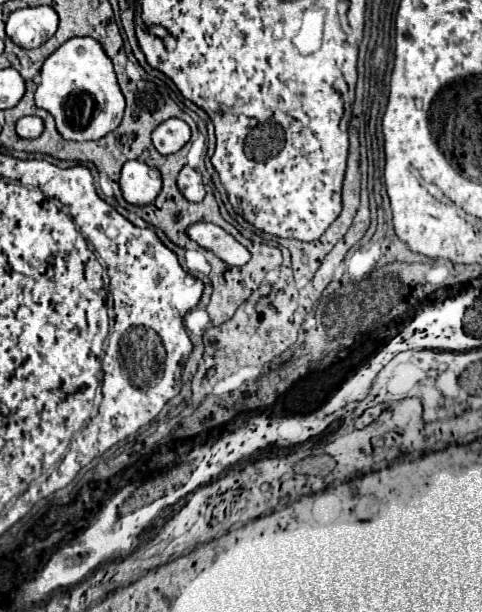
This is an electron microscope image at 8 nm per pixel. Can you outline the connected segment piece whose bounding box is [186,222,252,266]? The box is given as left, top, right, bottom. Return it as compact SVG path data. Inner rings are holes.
M196 222L186 228L186 234L198 246L214 252L230 266L244 266L252 256L232 234L212 222Z

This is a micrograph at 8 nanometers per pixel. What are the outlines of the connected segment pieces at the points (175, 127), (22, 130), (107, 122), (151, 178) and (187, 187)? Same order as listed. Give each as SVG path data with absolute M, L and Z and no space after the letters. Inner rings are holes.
M170 118L152 132L152 144L160 154L176 154L188 140L190 128L180 118Z
M24 116L16 124L16 132L20 138L38 138L44 130L44 122L40 116Z
M90 36L70 38L50 54L40 70L36 106L54 116L56 128L66 140L100 140L116 130L124 114L124 96L116 82L112 60L106 56L102 44Z
M128 160L122 166L120 188L128 204L134 204L134 206L152 204L152 200L156 200L162 188L160 172L140 160Z
M188 164L180 170L178 174L178 190L184 194L186 200L190 202L200 202L206 192L204 192L204 184L202 184L202 176L198 170L190 168Z

